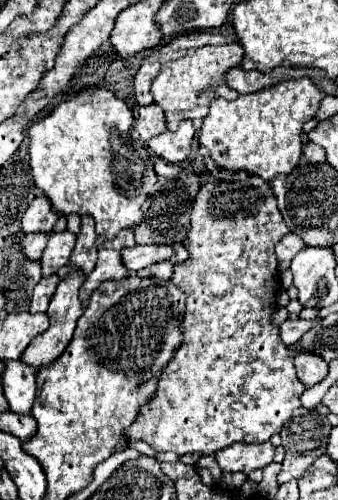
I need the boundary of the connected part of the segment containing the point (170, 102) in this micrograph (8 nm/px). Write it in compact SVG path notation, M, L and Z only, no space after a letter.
M232 42L232 44L222 44L222 46L202 46L194 52L188 52L186 56L166 62L158 76L152 82L152 96L154 102L164 110L166 114L166 126L168 130L178 130L180 120L196 120L204 118L208 112L208 106L212 100L222 97L227 100L235 100L239 93L230 88L224 82L224 74L240 64L242 58L242 46Z

